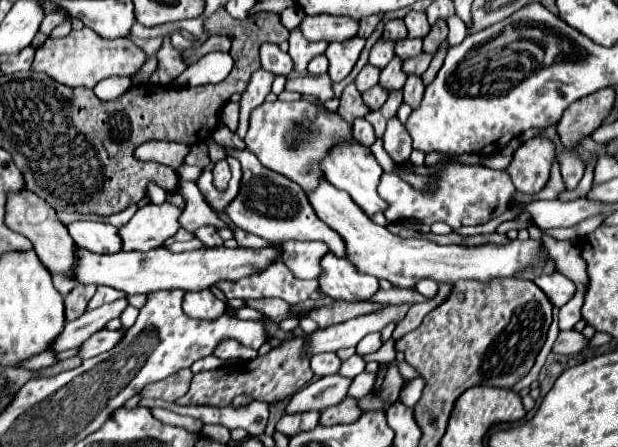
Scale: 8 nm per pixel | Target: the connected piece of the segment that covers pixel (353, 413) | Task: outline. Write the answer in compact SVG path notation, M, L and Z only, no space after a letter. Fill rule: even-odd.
M347 398L343 406L331 406L321 412L319 424L321 426L335 426L335 424L351 424L361 416L361 410L357 406L355 398Z

